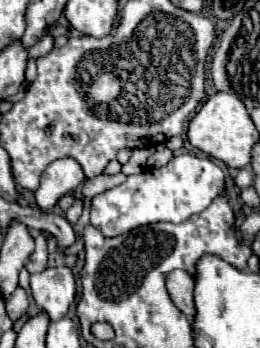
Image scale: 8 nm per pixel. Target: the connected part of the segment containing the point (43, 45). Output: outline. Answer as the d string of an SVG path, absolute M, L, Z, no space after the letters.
M45 34L45 36L29 50L29 56L31 56L31 58L41 58L41 56L47 56L51 50L53 50L53 38L51 38L49 34Z

